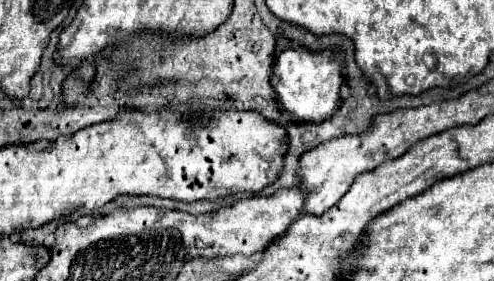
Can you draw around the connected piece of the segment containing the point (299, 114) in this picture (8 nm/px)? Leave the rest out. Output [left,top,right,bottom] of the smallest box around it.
[270,49,344,123]

